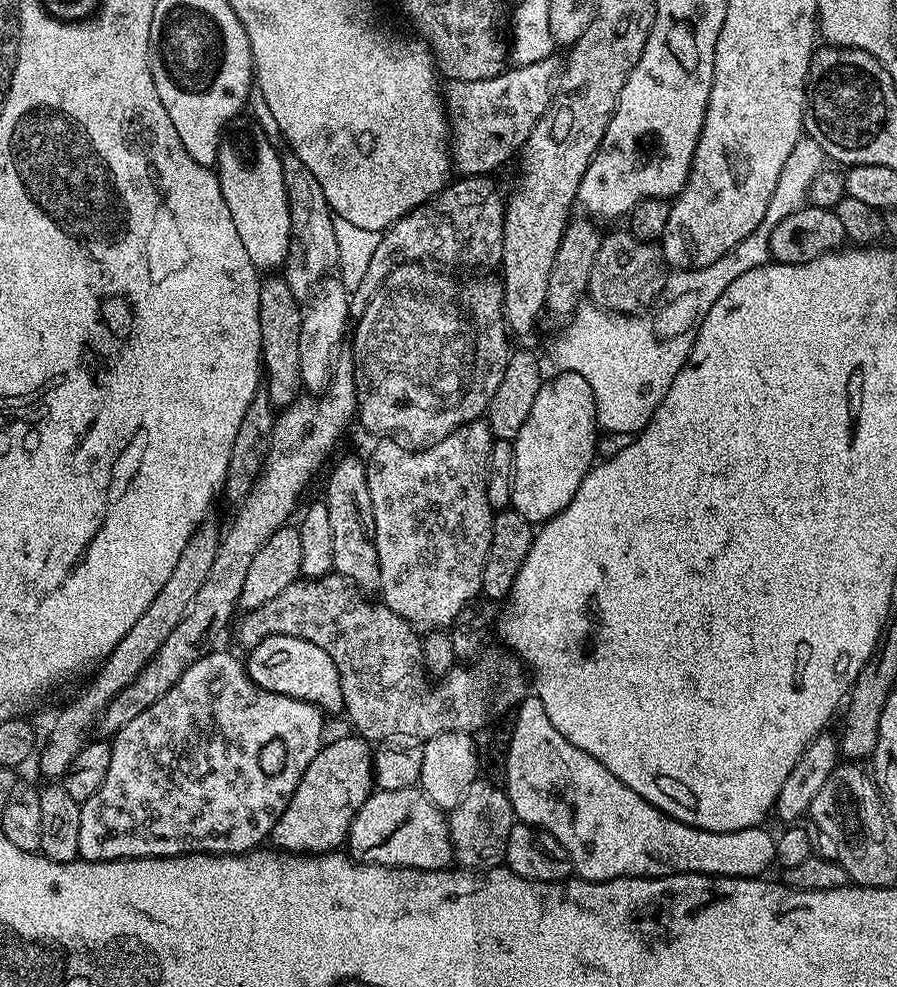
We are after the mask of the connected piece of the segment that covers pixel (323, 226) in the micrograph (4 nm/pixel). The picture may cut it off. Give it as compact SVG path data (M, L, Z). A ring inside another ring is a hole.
M291 152L281 157L283 162L283 181L286 183L287 205L290 209L290 246L288 247L287 258L282 269L282 275L299 302L307 301L312 293L319 287L321 280L325 279L338 265L338 241L333 230L333 211L326 201L326 194L322 191L314 174L310 174L303 165L302 160Z

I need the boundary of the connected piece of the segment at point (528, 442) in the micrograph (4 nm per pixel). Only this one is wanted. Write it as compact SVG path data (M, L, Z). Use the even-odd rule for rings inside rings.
M560 372L553 380L545 379L526 423L518 430L514 447L511 507L532 525L545 524L570 506L570 498L574 498L598 456L598 425L590 382L573 372Z

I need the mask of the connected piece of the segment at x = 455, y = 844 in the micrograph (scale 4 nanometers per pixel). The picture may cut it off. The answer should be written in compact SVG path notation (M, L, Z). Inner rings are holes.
M485 778L476 779L466 790L466 798L447 813L448 829L452 835L452 854L455 863L464 870L499 868L504 864L506 842L514 823L512 803L503 787L495 788Z

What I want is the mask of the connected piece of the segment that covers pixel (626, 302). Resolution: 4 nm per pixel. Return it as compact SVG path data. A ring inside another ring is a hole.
M628 230L612 232L603 237L590 270L587 299L598 308L608 312L636 314L648 303L659 297L670 275L668 263L664 261L664 252L659 243L651 240L639 240ZM652 300L652 301L651 301Z

